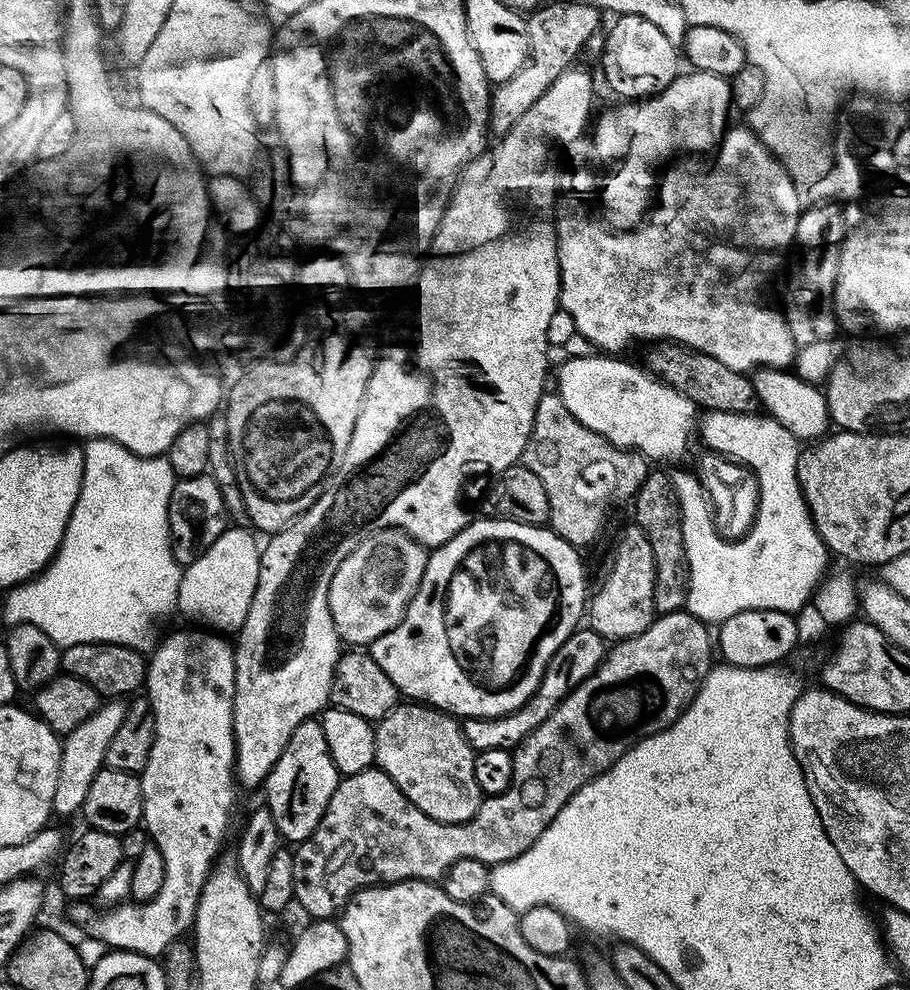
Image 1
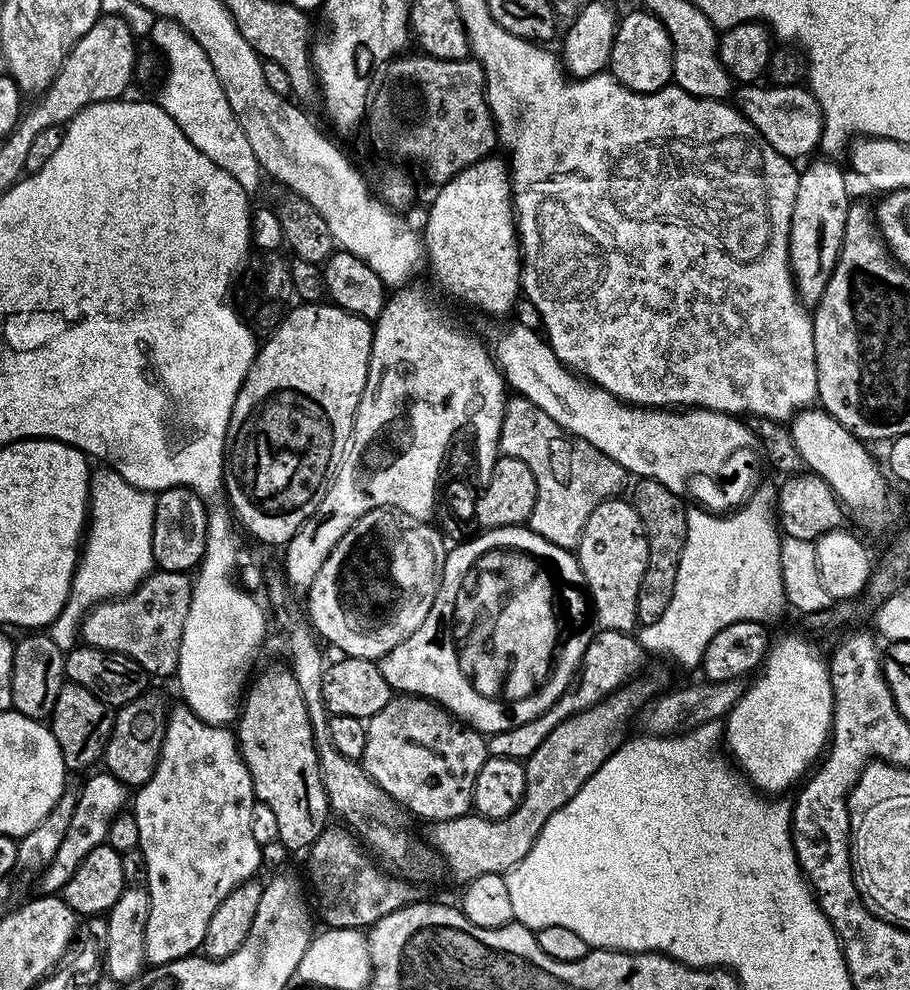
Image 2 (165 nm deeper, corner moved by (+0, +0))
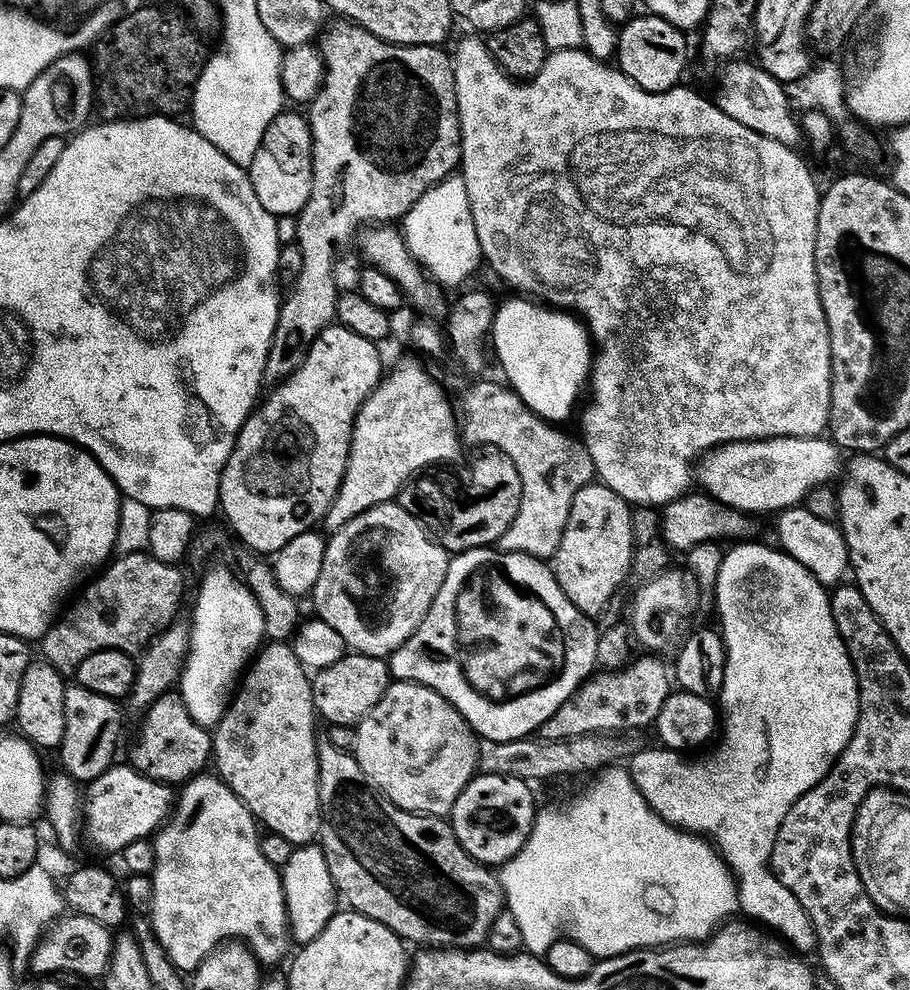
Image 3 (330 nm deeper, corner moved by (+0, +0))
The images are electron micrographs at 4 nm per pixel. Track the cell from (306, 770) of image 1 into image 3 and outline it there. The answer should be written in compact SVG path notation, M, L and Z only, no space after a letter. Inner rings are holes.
M268 642L257 651L242 676L242 683L212 732L212 760L215 775L223 780L265 829L281 835L294 846L311 844L320 835L320 799L318 798L318 758L316 733L318 717L312 704L309 673L288 642Z

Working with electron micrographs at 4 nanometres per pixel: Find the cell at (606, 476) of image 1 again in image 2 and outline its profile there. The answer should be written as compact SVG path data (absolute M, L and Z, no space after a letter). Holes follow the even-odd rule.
M519 394L513 395L504 407L500 452L530 466L536 483L536 501L527 527L546 538L546 542L554 542L554 546L575 550L590 514L594 514L602 502L623 493L620 491L624 488L626 473L622 465L602 454L602 450L581 436L570 434L558 426L558 422L554 422L546 410L538 410L534 402Z

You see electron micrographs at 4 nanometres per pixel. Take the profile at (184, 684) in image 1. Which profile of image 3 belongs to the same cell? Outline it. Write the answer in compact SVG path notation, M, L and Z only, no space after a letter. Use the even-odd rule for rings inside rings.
M201 774L192 777L187 784L179 789L168 819L160 825L158 831L155 833L154 839L151 841L152 853L156 861L152 863L152 871L150 873L154 882L154 906L150 913L150 919L158 942L162 942L162 950L166 950L170 962L174 962L174 966L179 968L181 973L191 974L195 972L196 967L218 945L225 943L229 938L247 944L249 950L256 955L256 959L264 966L267 966L267 964L276 964L284 955L286 955L285 957L289 955L290 929L288 927L288 907L284 901L284 891L282 890L282 882L280 881L280 869L274 867L274 865L263 857L256 828L258 829L258 821L252 817L248 807L238 798L238 794L234 794L234 790L230 790L230 786L226 786L223 780L215 774Z

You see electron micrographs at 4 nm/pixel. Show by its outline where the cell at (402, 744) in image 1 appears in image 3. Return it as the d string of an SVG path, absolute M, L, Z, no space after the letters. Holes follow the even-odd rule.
M393 679L386 694L378 698L378 706L361 718L354 731L354 755L358 766L362 766L366 778L370 778L370 782L386 799L407 812L447 817L454 802L458 802L458 794L462 794L464 787L477 775L480 766L482 744L464 715L430 686L409 680Z

